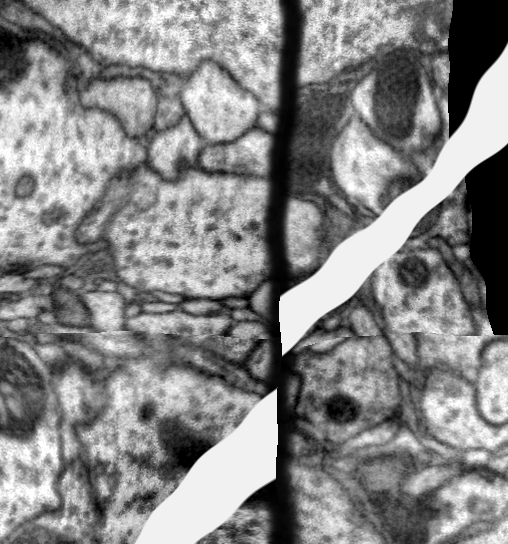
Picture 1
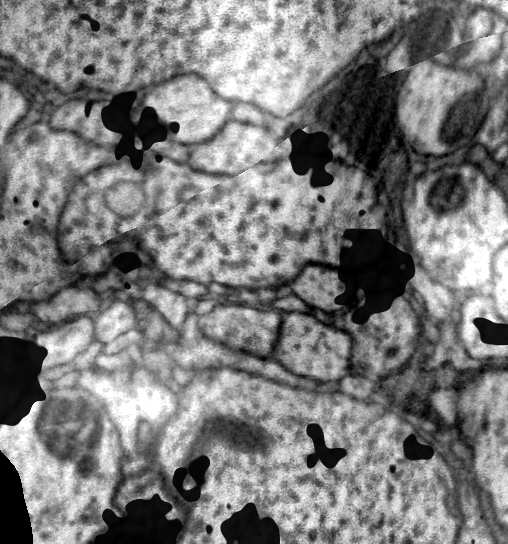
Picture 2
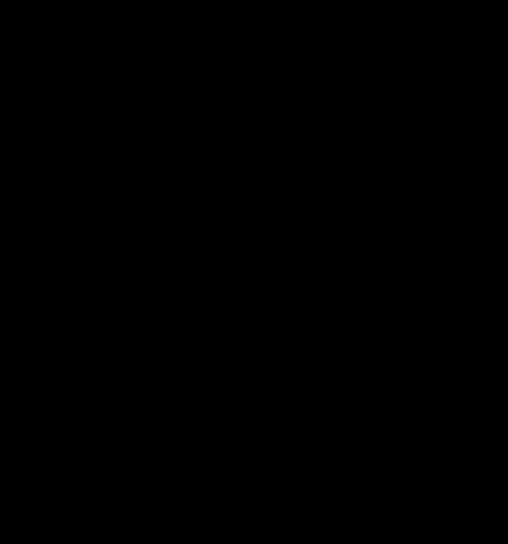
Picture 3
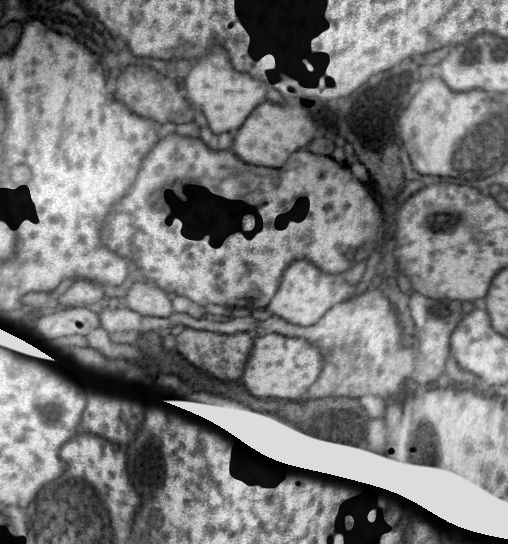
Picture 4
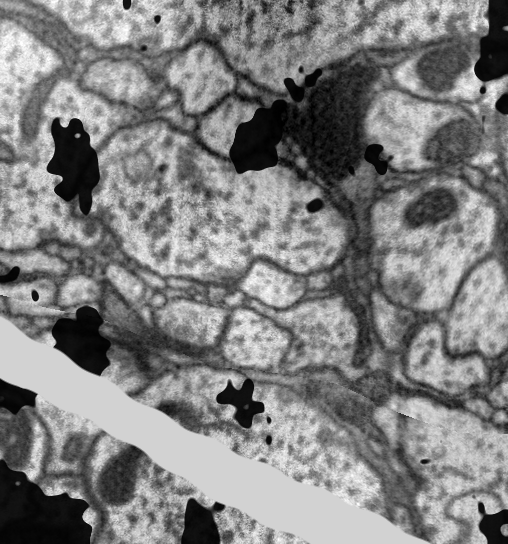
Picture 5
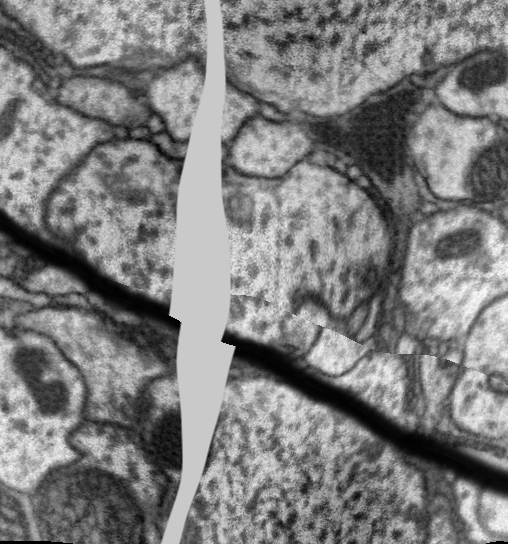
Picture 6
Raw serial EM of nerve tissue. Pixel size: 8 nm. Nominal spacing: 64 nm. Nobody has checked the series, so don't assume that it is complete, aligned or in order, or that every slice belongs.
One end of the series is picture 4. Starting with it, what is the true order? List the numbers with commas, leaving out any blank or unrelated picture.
4, 6, 5, 2, 1

